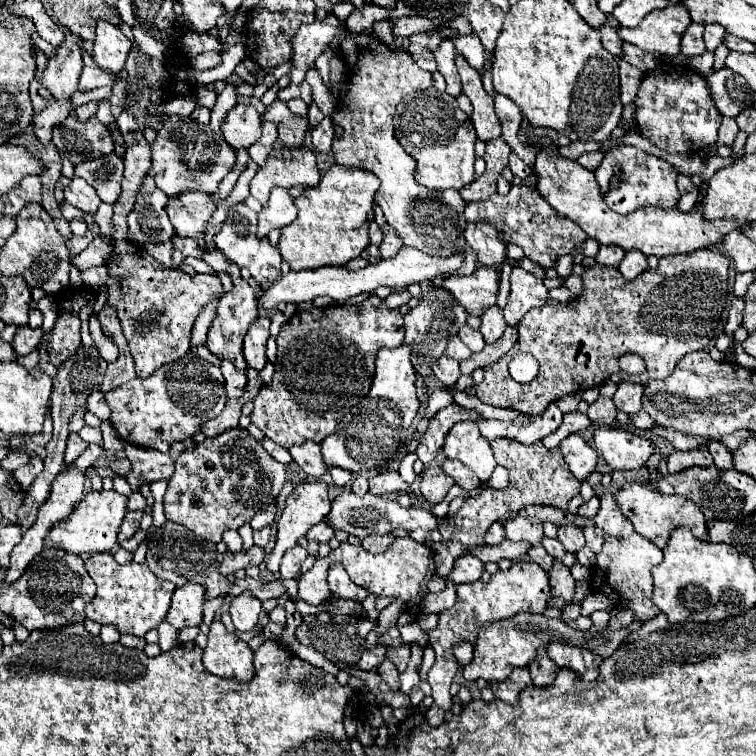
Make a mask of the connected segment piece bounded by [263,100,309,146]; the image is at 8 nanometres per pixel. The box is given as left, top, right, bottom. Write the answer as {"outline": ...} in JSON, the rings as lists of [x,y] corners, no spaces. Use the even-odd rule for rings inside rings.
{"outline":[[[275,100],[267,106],[263,120],[271,120],[279,128],[279,140],[285,146],[301,146],[305,142],[305,132],[309,130],[307,116],[295,116],[285,102]]]}

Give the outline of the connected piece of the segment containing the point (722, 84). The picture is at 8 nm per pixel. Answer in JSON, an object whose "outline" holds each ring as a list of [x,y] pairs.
{"outline":[[[729,68],[709,74],[707,84],[717,110],[727,118],[737,118],[741,110],[753,106],[755,92],[749,88],[749,84],[745,84],[743,76],[737,76]]]}

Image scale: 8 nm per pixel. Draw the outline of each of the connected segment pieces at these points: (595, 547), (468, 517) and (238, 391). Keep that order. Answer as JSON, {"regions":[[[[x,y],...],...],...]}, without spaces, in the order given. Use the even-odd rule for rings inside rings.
{"regions":[[[[585,526],[583,528],[583,536],[587,540],[587,546],[593,552],[601,552],[601,546],[603,546],[603,532],[601,532],[601,528],[597,528],[597,526]]],[[[491,440],[491,448],[495,454],[495,460],[501,462],[511,476],[511,482],[507,486],[507,490],[489,490],[489,488],[481,488],[477,496],[471,496],[465,500],[465,504],[461,506],[461,510],[449,518],[449,524],[441,524],[439,532],[442,539],[440,542],[432,544],[433,558],[435,558],[435,566],[437,566],[437,574],[441,578],[445,578],[451,570],[453,564],[459,556],[463,556],[469,548],[475,548],[483,542],[483,536],[489,528],[489,524],[503,520],[509,512],[519,512],[525,506],[555,506],[561,510],[569,510],[569,500],[579,494],[581,482],[575,480],[575,476],[571,476],[563,456],[559,450],[549,452],[541,442],[535,444],[519,444],[515,440]]],[[[229,360],[221,362],[221,372],[225,376],[225,390],[229,398],[241,398],[245,384],[247,384],[247,376],[245,372],[239,372]]]]}

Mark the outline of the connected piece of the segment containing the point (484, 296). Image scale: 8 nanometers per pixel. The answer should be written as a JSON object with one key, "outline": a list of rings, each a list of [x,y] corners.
{"outline":[[[481,266],[469,276],[453,274],[447,280],[441,282],[443,288],[461,304],[467,308],[471,316],[481,316],[489,306],[495,306],[497,292],[499,292],[499,276],[501,272],[497,268]]]}

